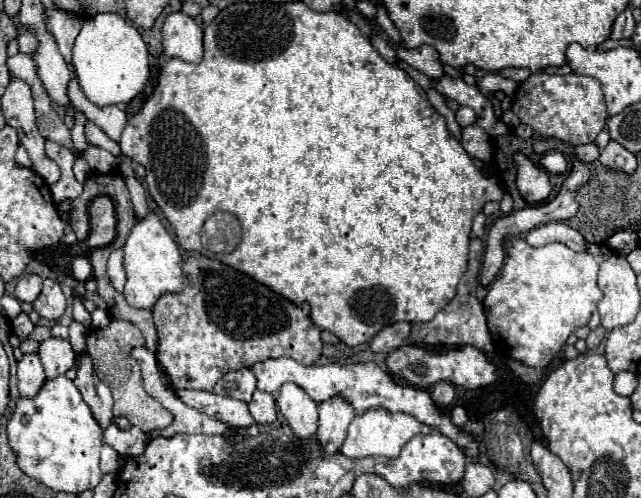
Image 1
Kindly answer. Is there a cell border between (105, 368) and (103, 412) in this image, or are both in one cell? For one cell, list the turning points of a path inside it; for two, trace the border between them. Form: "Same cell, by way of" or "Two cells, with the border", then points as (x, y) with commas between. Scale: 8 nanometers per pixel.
Two cells, with the border (87, 352), (92, 356), (96, 375), (108, 385), (112, 392), (113, 414), (115, 417)

